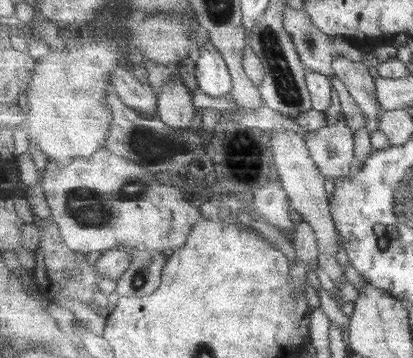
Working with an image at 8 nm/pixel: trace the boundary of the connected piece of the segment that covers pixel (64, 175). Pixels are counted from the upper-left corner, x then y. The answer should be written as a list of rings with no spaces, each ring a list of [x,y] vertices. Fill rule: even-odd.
[[[103,148],[101,152],[89,158],[77,156],[67,166],[48,163],[41,186],[52,212],[51,218],[58,225],[63,240],[71,250],[79,253],[104,253],[119,248],[176,251],[185,246],[193,225],[205,220],[201,210],[191,206],[183,198],[181,190],[165,183],[160,184],[155,179],[155,173],[128,158],[113,154],[107,148]]]

